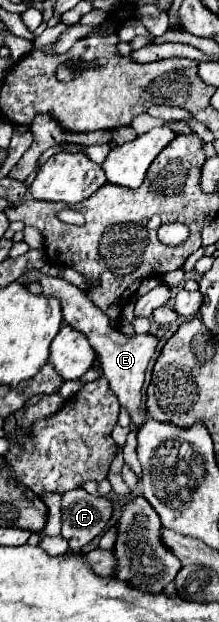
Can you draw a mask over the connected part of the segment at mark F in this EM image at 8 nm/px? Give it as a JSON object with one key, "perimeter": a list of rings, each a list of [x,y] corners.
{"perimeter":[[[82,488],[66,492],[62,506],[62,536],[74,552],[80,552],[98,534],[102,534],[112,518],[112,502],[90,496]]]}

